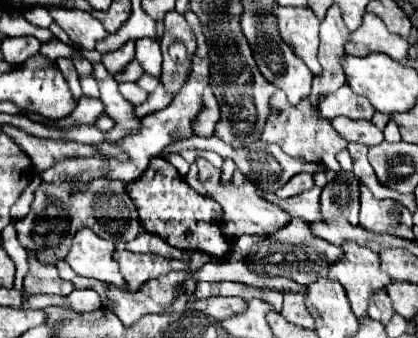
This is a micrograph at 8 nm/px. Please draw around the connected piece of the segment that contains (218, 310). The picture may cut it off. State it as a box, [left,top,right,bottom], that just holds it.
[188,297,246,321]

